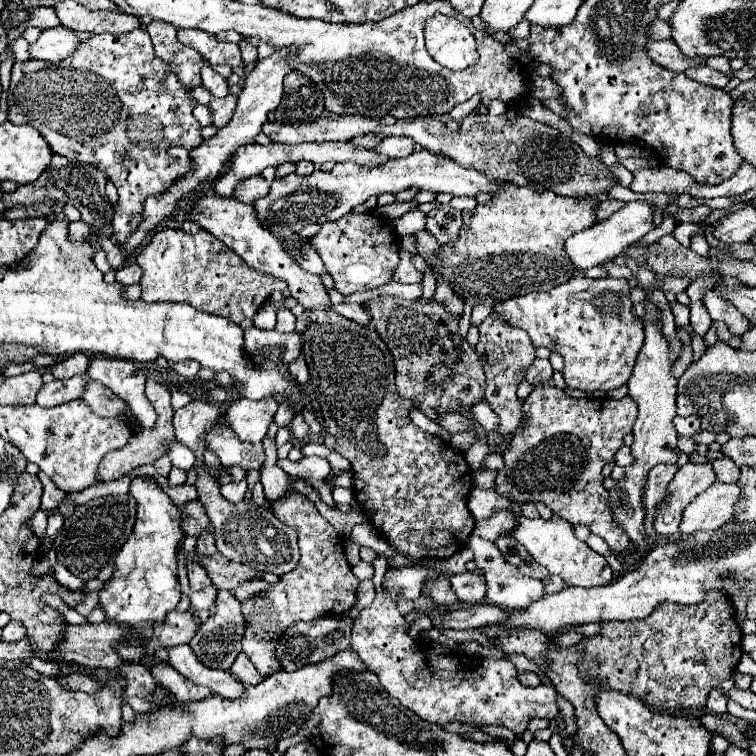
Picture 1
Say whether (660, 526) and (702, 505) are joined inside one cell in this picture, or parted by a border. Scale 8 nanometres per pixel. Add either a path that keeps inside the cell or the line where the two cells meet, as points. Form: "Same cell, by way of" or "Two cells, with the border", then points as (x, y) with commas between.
Two cells, with the border (679, 533), (679, 526), (683, 521), (685, 508), (701, 492), (704, 492), (718, 481)

